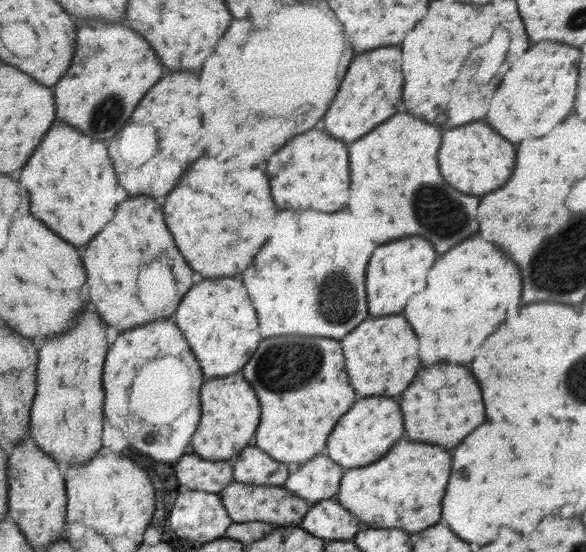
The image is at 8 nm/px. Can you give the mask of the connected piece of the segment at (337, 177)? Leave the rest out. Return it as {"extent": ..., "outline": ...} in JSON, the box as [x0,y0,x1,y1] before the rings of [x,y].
{"extent":[268,131,350,211],"outline":[[[308,131],[290,139],[270,157],[268,173],[274,185],[274,201],[280,209],[318,209],[340,211],[350,199],[350,153],[346,143],[326,131]]]}

